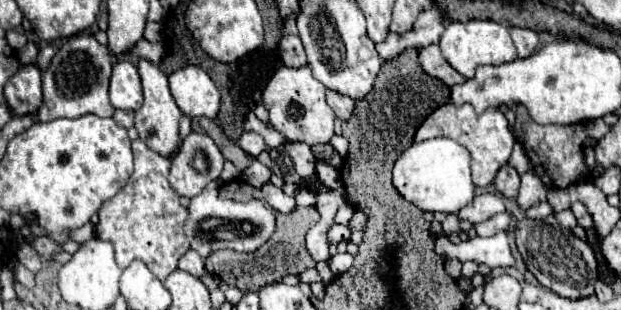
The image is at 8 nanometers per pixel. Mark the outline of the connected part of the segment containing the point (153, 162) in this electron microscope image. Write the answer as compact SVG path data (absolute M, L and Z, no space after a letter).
M143 140L133 142L133 156L135 170L129 182L101 206L95 234L115 246L115 262L119 268L127 268L133 260L141 260L163 282L177 268L181 254L189 250L183 232L187 210L179 204L179 194L169 186L167 176L171 162L153 152Z

